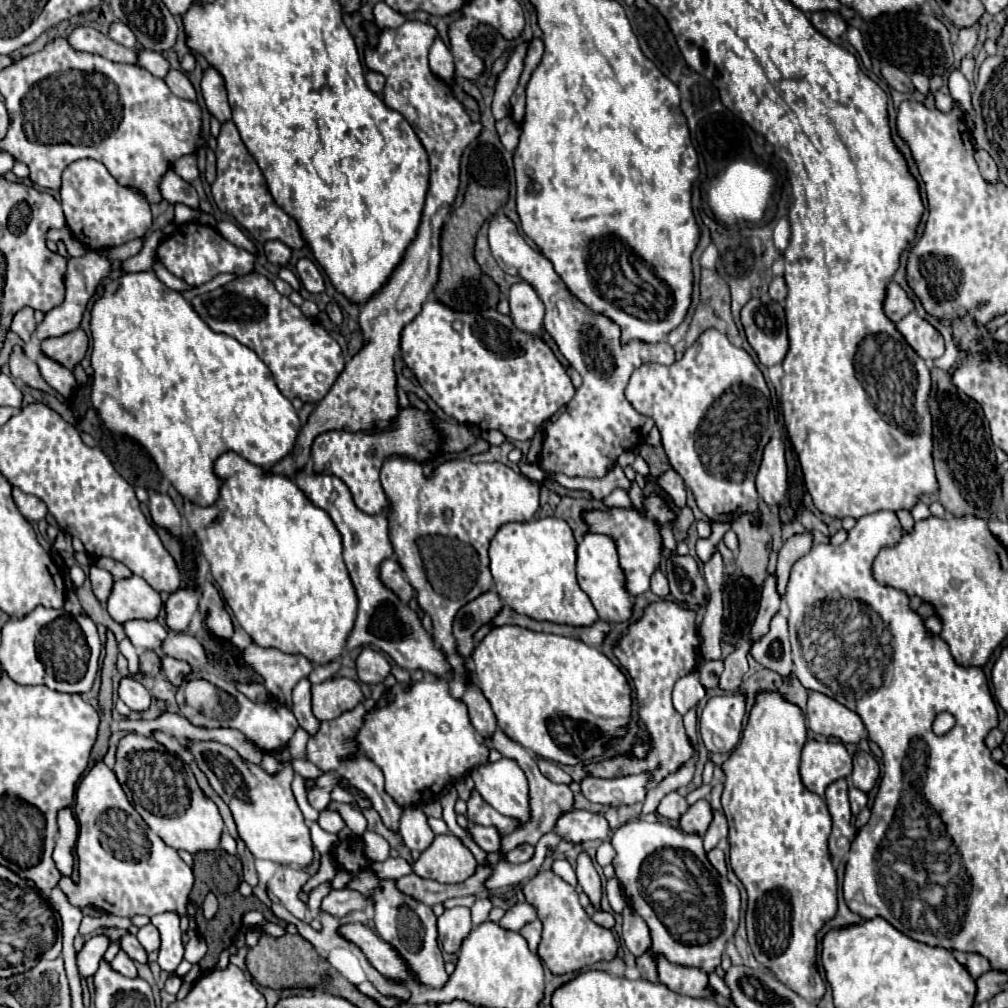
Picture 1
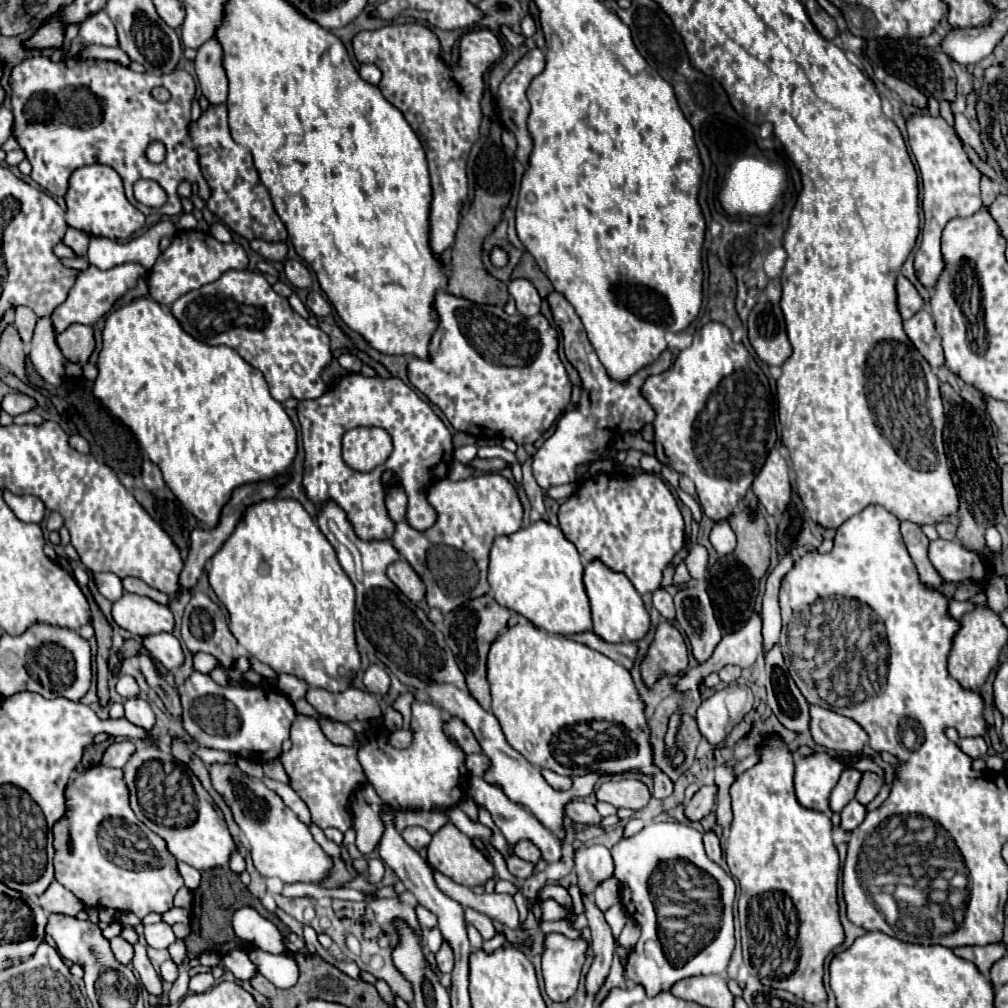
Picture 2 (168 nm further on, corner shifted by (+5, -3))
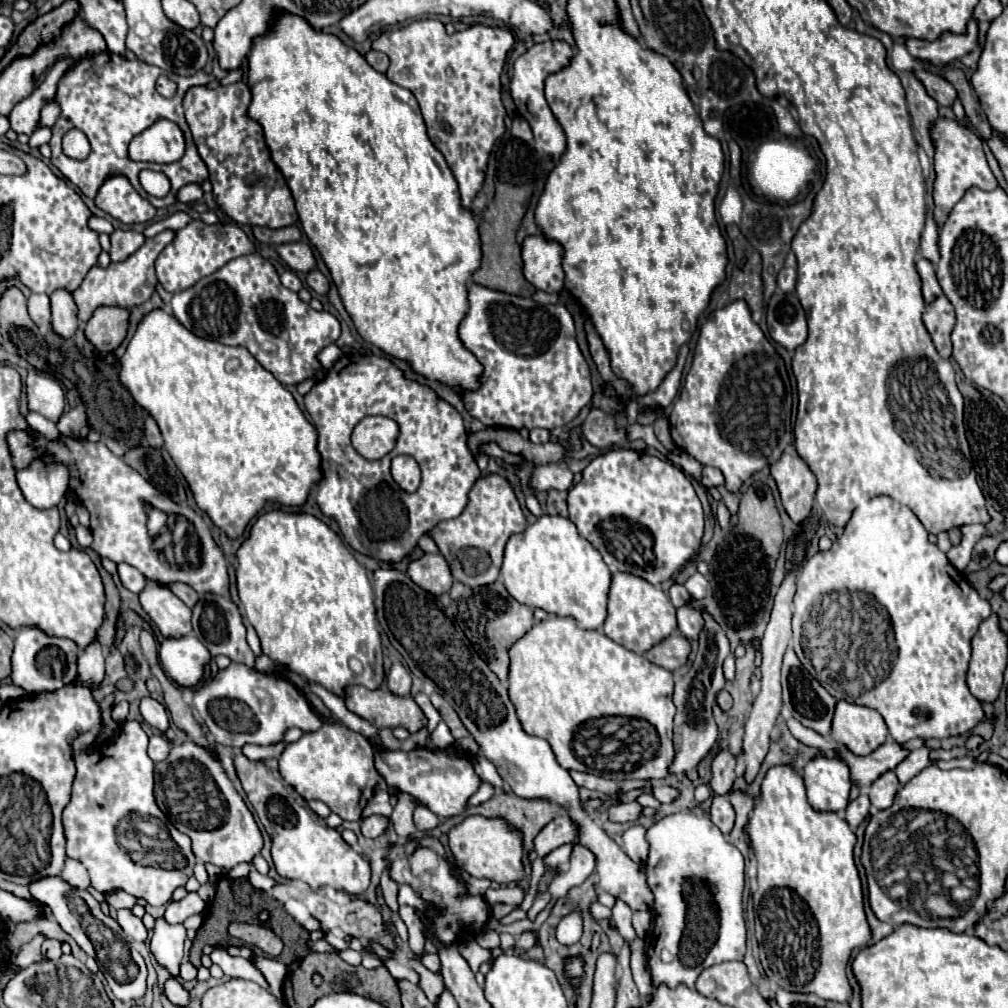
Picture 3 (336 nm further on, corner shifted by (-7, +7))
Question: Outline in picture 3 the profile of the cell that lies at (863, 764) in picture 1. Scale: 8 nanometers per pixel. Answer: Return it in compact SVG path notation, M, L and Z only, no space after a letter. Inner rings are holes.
M885 772L883 776L879 776L871 788L869 788L869 798L871 798L871 804L877 808L877 810L885 810L893 804L893 798L897 794L897 790L901 788L895 772Z

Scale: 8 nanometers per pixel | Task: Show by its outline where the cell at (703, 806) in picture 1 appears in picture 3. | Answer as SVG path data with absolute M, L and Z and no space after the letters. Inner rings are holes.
M721 750L713 758L713 778L711 778L711 788L715 794L727 796L731 786L735 782L735 754L729 750Z

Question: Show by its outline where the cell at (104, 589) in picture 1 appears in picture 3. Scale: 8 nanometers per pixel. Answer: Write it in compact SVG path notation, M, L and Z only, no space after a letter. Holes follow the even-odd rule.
M119 564L119 578L121 578L123 586L125 586L127 590L135 592L135 594L139 594L139 592L147 586L145 576L143 576L137 568L133 568L133 566L129 566L129 564Z

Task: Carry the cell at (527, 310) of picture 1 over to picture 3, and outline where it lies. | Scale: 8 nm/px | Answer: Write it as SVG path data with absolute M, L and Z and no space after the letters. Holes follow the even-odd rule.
M543 234L527 236L521 242L521 260L525 278L539 290L559 292L563 288L563 248Z

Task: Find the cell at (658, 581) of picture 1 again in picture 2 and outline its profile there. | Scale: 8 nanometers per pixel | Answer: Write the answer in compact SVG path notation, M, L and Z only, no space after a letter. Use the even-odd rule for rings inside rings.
M657 588L653 592L653 606L667 618L673 620L675 618L675 608L673 608L673 598L665 588Z

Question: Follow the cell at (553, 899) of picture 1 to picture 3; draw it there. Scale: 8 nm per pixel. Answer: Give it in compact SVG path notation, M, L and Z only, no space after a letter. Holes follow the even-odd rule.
M567 958L565 960L565 974L573 982L579 982L583 978L583 962L579 958Z

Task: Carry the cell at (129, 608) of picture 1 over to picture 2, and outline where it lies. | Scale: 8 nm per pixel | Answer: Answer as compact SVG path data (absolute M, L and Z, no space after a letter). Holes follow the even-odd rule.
M125 592L117 602L113 602L111 614L123 630L137 636L173 630L173 614L169 608L139 594Z

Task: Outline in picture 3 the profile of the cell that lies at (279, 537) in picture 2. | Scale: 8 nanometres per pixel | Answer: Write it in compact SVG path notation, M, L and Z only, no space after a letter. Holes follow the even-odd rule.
M271 510L253 524L251 536L237 552L237 560L237 588L241 606L247 620L257 630L263 654L291 672L307 678L309 682L325 686L339 698L345 698L345 688L351 684L361 684L369 690L375 690L383 684L383 646L379 638L369 576L329 526L311 514ZM351 656L363 664L363 672L359 676L353 676L347 666Z

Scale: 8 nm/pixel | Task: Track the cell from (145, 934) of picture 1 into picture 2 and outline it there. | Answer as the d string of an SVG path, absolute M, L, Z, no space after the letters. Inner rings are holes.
M165 922L145 926L143 934L145 934L147 946L151 946L151 948L167 948L171 942L175 942L175 934L173 934L171 926L167 926Z

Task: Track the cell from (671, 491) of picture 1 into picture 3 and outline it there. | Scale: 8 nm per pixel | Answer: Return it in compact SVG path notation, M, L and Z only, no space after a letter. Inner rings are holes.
M705 466L703 468L703 480L701 480L707 488L717 488L717 486L723 486L725 484L725 478L721 476L721 470L719 468L713 468L713 466Z

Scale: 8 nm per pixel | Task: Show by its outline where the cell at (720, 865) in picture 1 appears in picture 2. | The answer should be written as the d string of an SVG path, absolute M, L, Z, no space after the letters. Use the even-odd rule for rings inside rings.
M705 832L703 834L703 842L705 842L705 852L713 862L721 860L721 846L719 846L719 838L713 832Z

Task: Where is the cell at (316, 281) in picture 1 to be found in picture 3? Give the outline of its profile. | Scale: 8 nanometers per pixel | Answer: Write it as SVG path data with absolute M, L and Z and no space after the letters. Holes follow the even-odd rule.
M289 242L277 246L277 254L281 254L283 262L297 272L309 272L315 268L313 250L305 242Z

